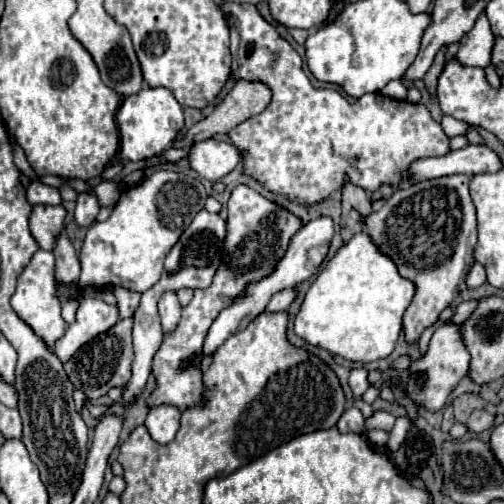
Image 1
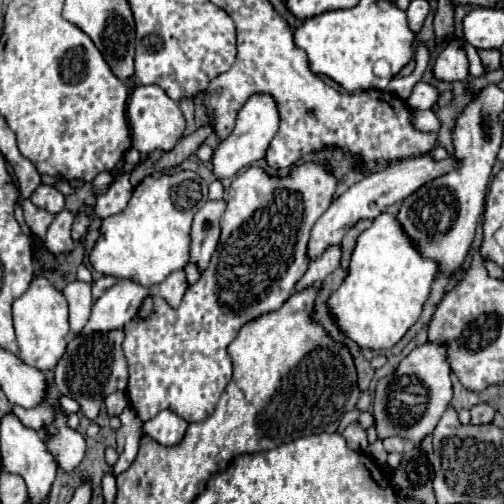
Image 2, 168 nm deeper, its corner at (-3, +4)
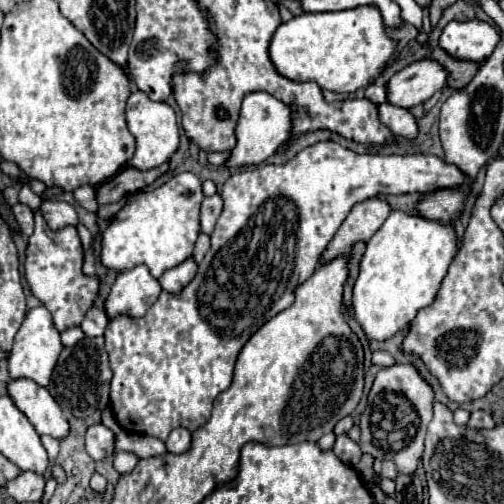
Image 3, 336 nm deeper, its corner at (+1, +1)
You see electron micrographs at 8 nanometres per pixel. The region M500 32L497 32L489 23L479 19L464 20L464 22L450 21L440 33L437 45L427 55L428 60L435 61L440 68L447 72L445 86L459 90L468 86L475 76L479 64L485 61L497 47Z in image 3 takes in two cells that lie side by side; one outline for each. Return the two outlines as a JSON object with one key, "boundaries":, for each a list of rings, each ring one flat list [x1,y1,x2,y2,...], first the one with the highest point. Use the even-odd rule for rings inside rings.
{"boundaries":[[[479,19,450,21,440,33,437,45,450,57,481,64,497,47,500,32]],[[438,45,431,49,430,52,427,55,428,60,435,61,436,64,440,65,440,68,444,69,444,72,447,72,445,86,454,90,463,89,463,86,468,86,480,66,474,61,453,59]]]}

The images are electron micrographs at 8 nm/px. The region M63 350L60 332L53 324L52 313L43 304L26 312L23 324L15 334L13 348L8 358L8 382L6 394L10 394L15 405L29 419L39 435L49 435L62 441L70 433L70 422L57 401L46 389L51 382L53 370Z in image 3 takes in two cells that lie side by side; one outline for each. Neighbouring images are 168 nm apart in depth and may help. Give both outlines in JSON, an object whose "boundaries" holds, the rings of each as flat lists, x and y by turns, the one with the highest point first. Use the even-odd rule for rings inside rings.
{"boundaries":[[[43,304,26,312,23,324,15,334,13,348,8,358,8,376,10,380,31,380,40,387,47,388,51,382,53,370,63,350,60,332,53,324,52,313]],[[10,380,6,394,10,394,15,405,18,405,18,409,29,419,39,435,49,435,49,437,54,437,59,442,67,438,70,433,70,422,57,401,49,394,48,389,40,387,31,380]]]}

